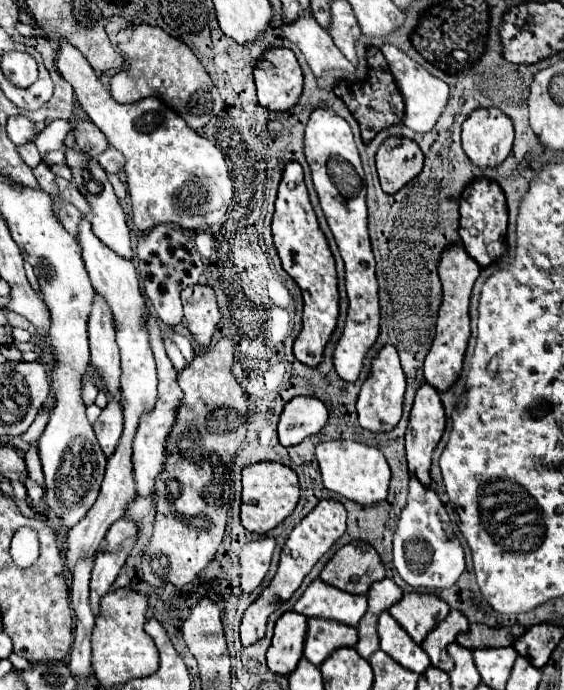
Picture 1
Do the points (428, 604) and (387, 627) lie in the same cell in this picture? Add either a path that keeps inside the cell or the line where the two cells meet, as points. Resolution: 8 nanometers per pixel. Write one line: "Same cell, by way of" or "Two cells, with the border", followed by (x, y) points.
Two cells, with the border (389, 611), (390, 615), (398, 622), (398, 625), (410, 635), (412, 641), (421, 645)

